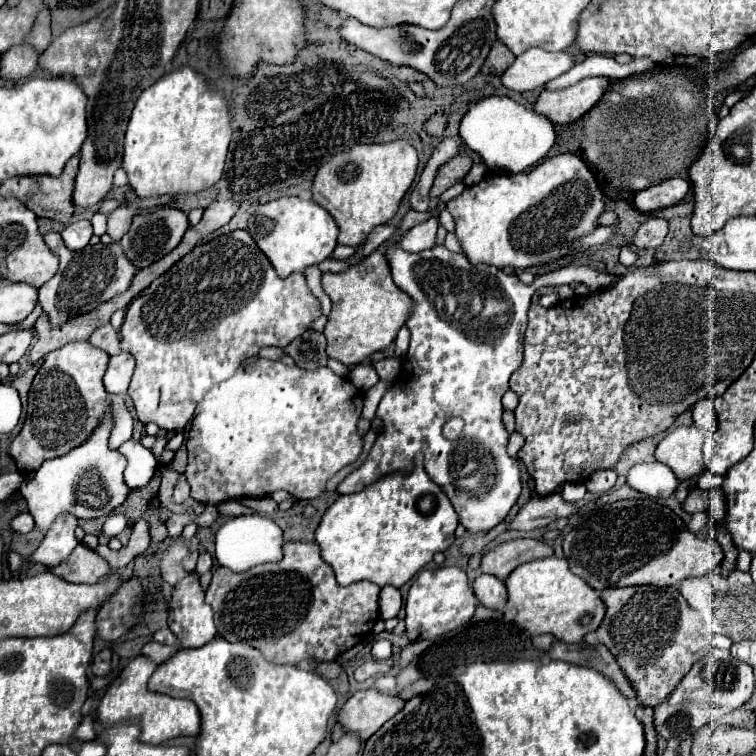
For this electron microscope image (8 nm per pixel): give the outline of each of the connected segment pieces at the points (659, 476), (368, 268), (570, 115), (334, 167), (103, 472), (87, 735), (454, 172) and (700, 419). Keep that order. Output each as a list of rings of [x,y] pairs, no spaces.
[[[650,462],[650,464],[636,464],[630,468],[626,482],[646,494],[646,496],[660,496],[668,498],[676,488],[678,488],[678,478],[676,474],[660,462]]]
[[[410,210],[402,222],[398,224],[396,234],[386,240],[378,250],[374,250],[368,258],[364,258],[362,262],[348,266],[342,272],[326,272],[322,274],[322,288],[326,290],[326,294],[332,300],[332,312],[328,316],[326,328],[324,328],[324,336],[326,336],[326,354],[338,362],[342,362],[344,366],[354,366],[364,362],[370,354],[384,350],[386,346],[390,346],[400,330],[400,326],[404,326],[408,312],[410,312],[410,298],[392,282],[392,274],[390,274],[390,264],[386,260],[386,246],[390,246],[392,242],[398,242],[408,228],[424,222],[424,218],[428,218],[430,212],[414,212]]]
[[[584,78],[562,90],[542,90],[534,112],[544,114],[552,124],[570,124],[584,116],[606,92],[608,78]]]
[[[406,142],[388,144],[356,144],[354,148],[332,156],[314,176],[314,202],[326,208],[340,228],[338,244],[358,246],[372,228],[386,224],[400,206],[402,196],[414,182],[418,166],[416,150]]]
[[[108,412],[108,418],[104,418],[100,430],[96,430],[96,434],[92,434],[92,438],[84,442],[84,446],[78,446],[76,450],[72,450],[72,454],[44,462],[34,474],[24,480],[20,494],[26,498],[28,510],[40,530],[48,532],[54,518],[62,512],[72,512],[76,514],[76,518],[100,518],[108,516],[126,502],[130,494],[130,488],[122,478],[126,458],[118,450],[108,448],[110,430],[112,414]]]
[[[84,716],[82,718],[82,722],[80,722],[80,726],[76,728],[76,732],[74,732],[74,738],[76,738],[76,742],[80,740],[80,742],[88,742],[88,740],[94,740],[94,720],[90,718],[90,716]]]
[[[456,154],[454,158],[450,158],[444,166],[440,166],[440,170],[434,178],[434,184],[430,188],[430,196],[438,198],[450,186],[454,186],[456,182],[462,182],[462,178],[468,174],[470,168],[472,168],[472,158],[470,156]]]
[[[700,400],[700,402],[698,402],[696,424],[698,424],[700,428],[706,428],[706,430],[716,432],[718,420],[716,420],[716,412],[714,412],[714,400]]]

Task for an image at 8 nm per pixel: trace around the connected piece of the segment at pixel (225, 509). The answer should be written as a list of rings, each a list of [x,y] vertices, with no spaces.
[[[224,502],[218,506],[218,512],[222,516],[242,516],[242,514],[254,514],[254,510],[238,504],[238,502]]]

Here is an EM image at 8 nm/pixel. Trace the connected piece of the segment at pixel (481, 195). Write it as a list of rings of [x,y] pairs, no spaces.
[[[560,154],[546,158],[528,172],[488,174],[482,178],[482,182],[466,186],[458,198],[446,204],[446,208],[454,216],[454,234],[470,262],[482,262],[496,268],[534,268],[568,254],[568,248],[576,238],[592,232],[598,216],[604,212],[604,200],[586,164],[576,154]]]

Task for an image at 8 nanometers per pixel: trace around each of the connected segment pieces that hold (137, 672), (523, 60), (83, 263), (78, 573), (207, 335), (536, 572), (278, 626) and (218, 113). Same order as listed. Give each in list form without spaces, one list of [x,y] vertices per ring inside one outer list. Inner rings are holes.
[[[144,656],[130,660],[128,666],[120,672],[120,676],[104,692],[104,696],[96,708],[98,722],[102,726],[134,722],[140,726],[140,742],[156,744],[156,746],[170,738],[196,736],[200,730],[200,714],[198,714],[198,708],[194,702],[184,700],[184,698],[162,696],[162,694],[154,694],[154,692],[146,690],[146,682],[154,670],[156,670],[156,664],[146,660]]]
[[[530,48],[518,56],[512,66],[500,76],[508,90],[526,92],[544,86],[546,82],[558,78],[574,66],[574,58],[566,52],[546,52],[540,48]]]
[[[58,232],[44,234],[44,242],[54,254],[60,256],[60,268],[56,276],[38,290],[38,300],[40,304],[46,304],[42,308],[48,320],[52,322],[52,326],[60,326],[76,316],[82,316],[98,308],[100,304],[112,300],[114,296],[126,292],[136,274],[136,268],[132,266],[132,262],[128,262],[128,258],[124,256],[118,244],[110,246],[98,244],[98,246],[86,246],[80,252],[70,252],[64,246],[62,236]]]
[[[76,546],[66,562],[46,570],[72,584],[94,584],[110,574],[110,564],[88,546]]]
[[[236,230],[198,244],[128,306],[120,330],[120,346],[136,358],[128,396],[136,406],[138,420],[142,424],[154,422],[162,430],[184,430],[212,384],[230,378],[244,360],[258,356],[260,348],[286,348],[300,332],[306,332],[318,316],[322,316],[320,302],[308,290],[304,276],[296,272],[286,280],[278,278],[272,264],[246,230]]]
[[[548,556],[518,566],[506,578],[506,588],[508,608],[516,608],[514,622],[520,628],[532,634],[552,634],[568,644],[582,642],[588,632],[594,632],[600,626],[606,614],[606,606],[602,604],[598,592],[592,590],[582,578],[576,578],[564,558]]]
[[[286,542],[282,546],[282,552],[284,552],[284,558],[276,564],[260,564],[260,566],[254,566],[246,572],[232,572],[224,566],[220,566],[214,574],[212,574],[212,582],[206,590],[206,602],[214,608],[214,620],[216,620],[216,628],[218,628],[218,634],[230,642],[244,642],[244,644],[250,644],[254,648],[258,648],[264,658],[272,664],[292,664],[292,666],[298,666],[302,660],[308,660],[308,658],[316,658],[320,662],[330,662],[334,660],[340,652],[352,648],[354,644],[358,644],[362,638],[366,638],[370,632],[372,632],[372,626],[374,622],[378,620],[378,592],[380,588],[368,580],[360,580],[360,582],[354,582],[350,586],[340,586],[336,582],[336,576],[334,576],[334,570],[332,566],[328,566],[322,556],[320,556],[320,548],[316,544],[310,544],[310,542]]]
[[[180,68],[140,94],[124,138],[122,168],[140,198],[202,192],[220,180],[230,140],[232,128],[224,96],[192,68]]]

